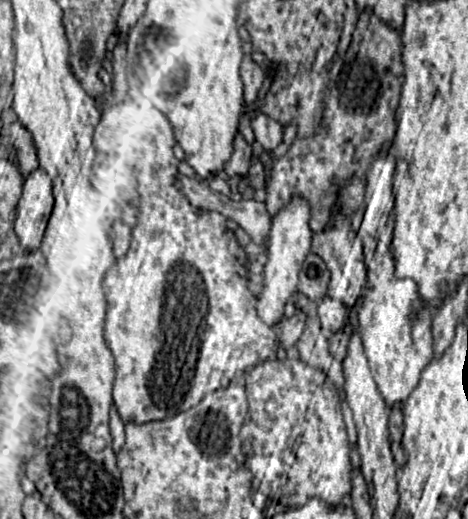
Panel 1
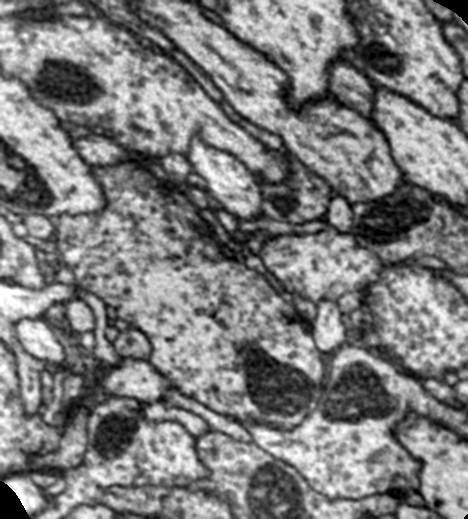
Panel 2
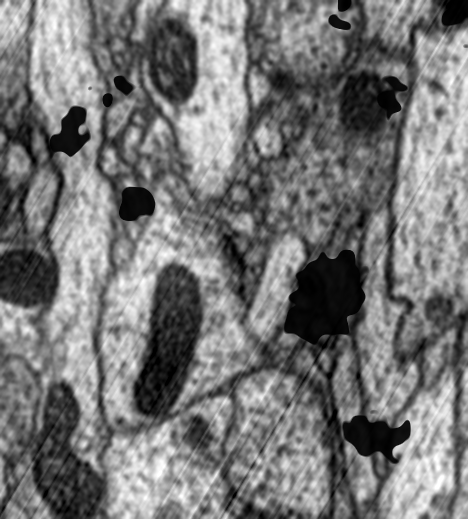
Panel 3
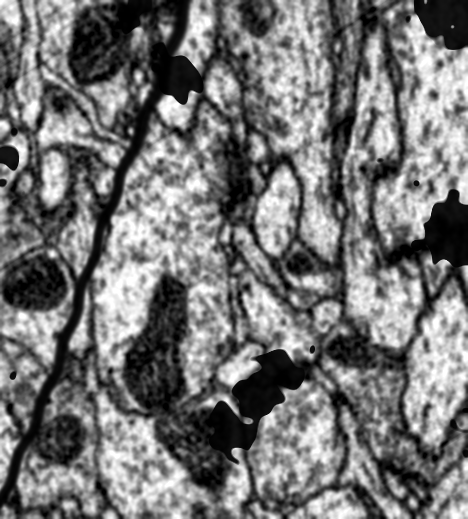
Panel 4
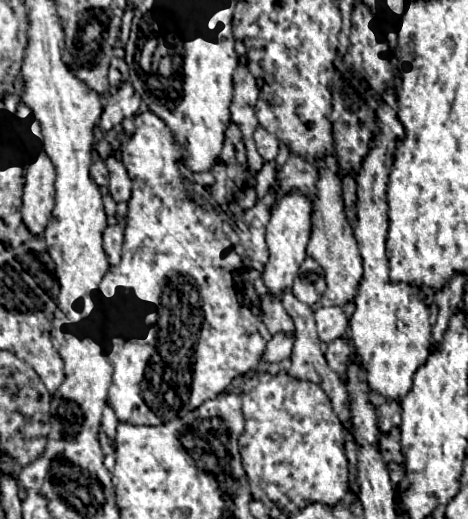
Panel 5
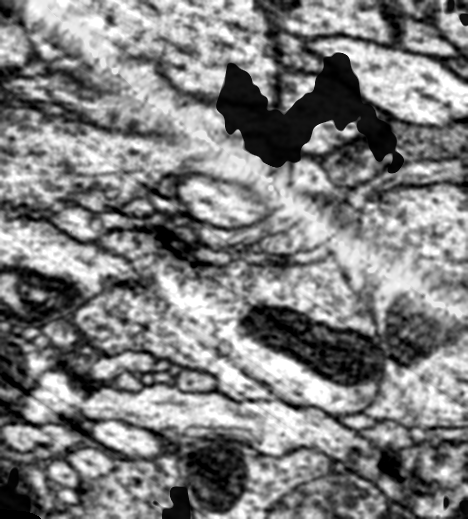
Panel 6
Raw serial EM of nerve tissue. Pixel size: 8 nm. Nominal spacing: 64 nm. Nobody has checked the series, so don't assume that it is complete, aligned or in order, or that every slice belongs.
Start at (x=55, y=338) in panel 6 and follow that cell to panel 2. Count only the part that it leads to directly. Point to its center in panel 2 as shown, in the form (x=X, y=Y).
(x=40, y=226)

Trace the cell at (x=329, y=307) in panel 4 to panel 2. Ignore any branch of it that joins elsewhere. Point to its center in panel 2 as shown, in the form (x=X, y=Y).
(x=340, y=216)

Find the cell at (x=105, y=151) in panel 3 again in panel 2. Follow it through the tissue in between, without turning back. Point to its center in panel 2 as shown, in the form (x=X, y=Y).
(x=80, y=315)

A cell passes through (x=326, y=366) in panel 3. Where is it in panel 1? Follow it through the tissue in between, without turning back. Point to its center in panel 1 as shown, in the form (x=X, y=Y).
(x=338, y=341)

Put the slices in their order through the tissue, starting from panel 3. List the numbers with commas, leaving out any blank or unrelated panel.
3, 1, 5, 6, 4, 2

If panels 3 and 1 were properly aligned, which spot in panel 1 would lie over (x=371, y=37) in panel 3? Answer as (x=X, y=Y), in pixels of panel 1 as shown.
(x=362, y=20)

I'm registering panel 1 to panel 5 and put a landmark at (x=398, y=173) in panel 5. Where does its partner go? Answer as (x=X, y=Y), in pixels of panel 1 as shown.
(x=402, y=164)

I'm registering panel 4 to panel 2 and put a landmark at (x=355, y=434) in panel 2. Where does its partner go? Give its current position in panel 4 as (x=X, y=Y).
(x=165, y=460)

